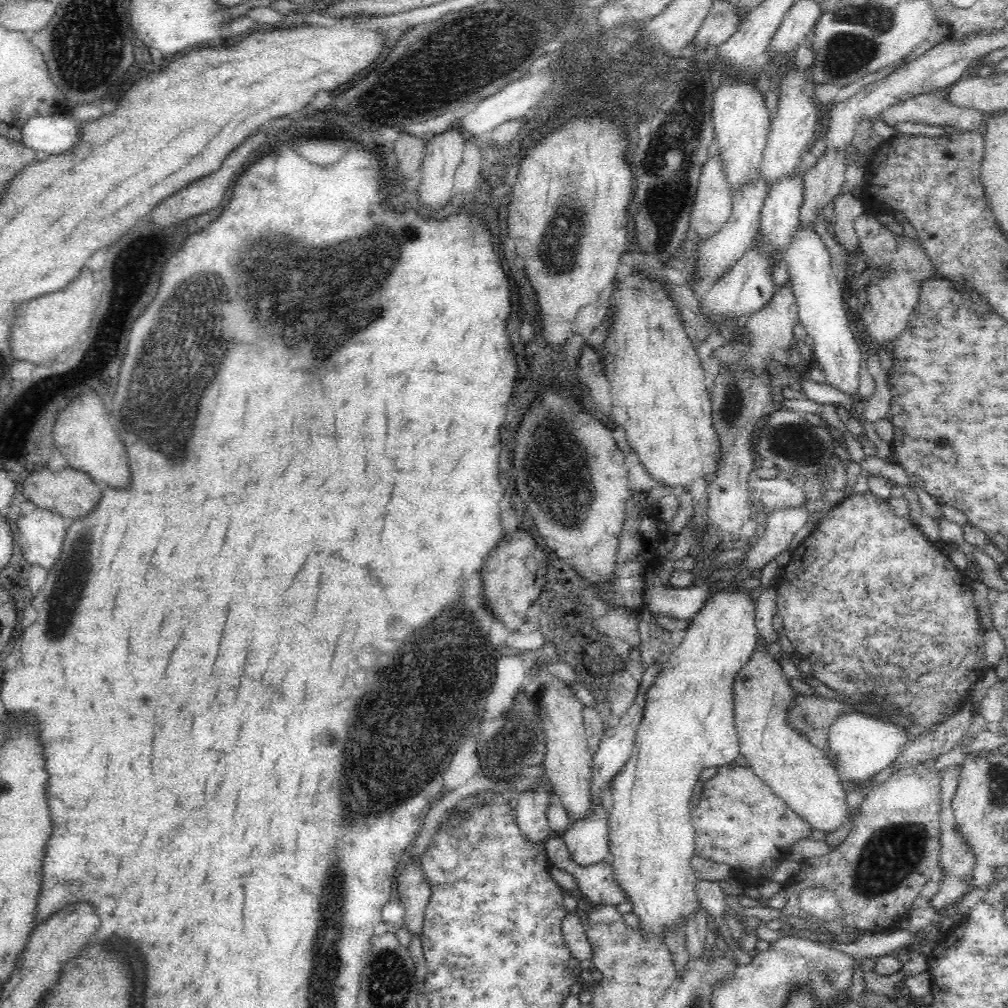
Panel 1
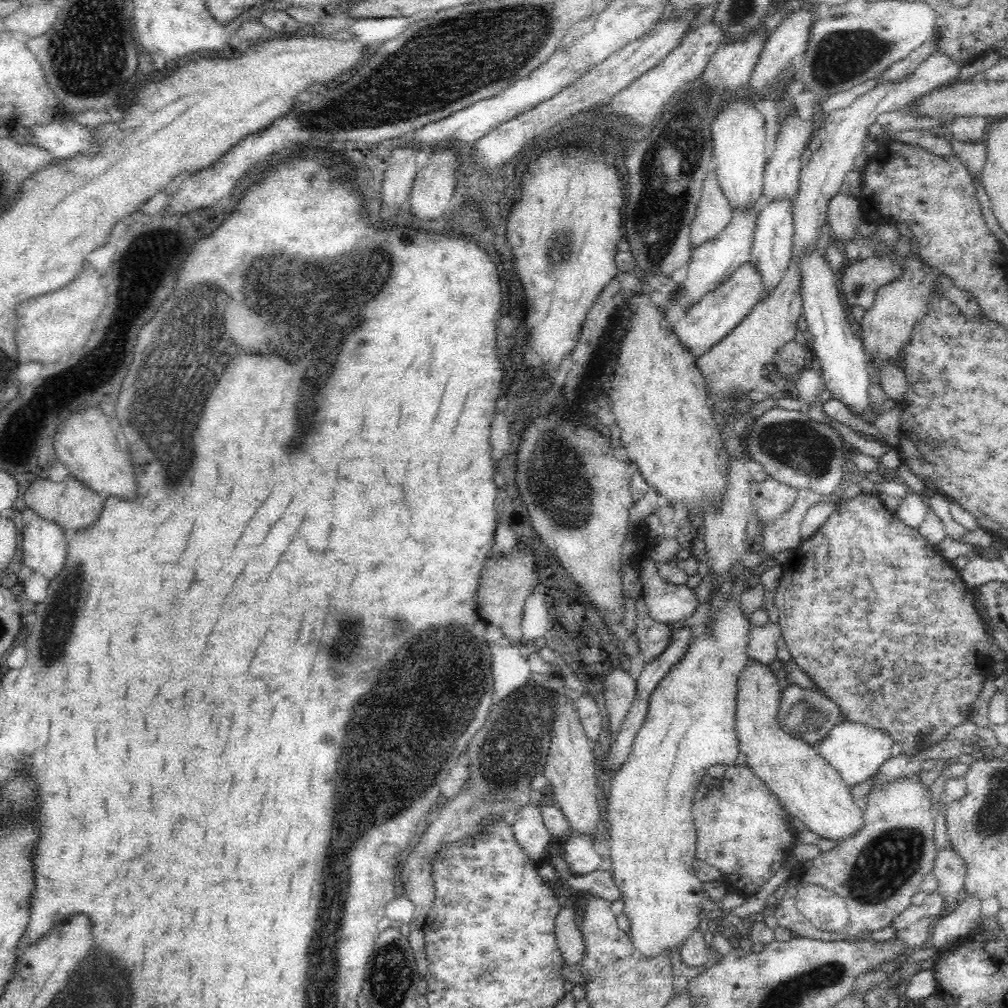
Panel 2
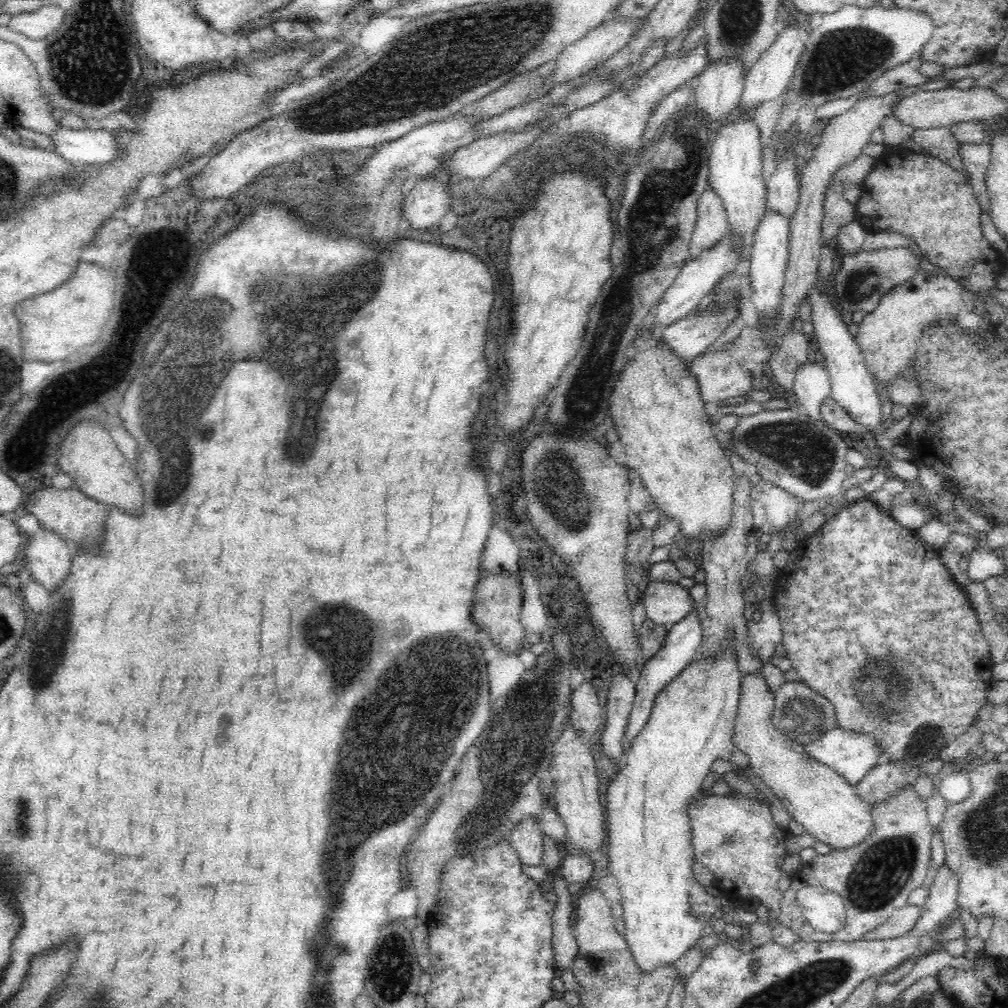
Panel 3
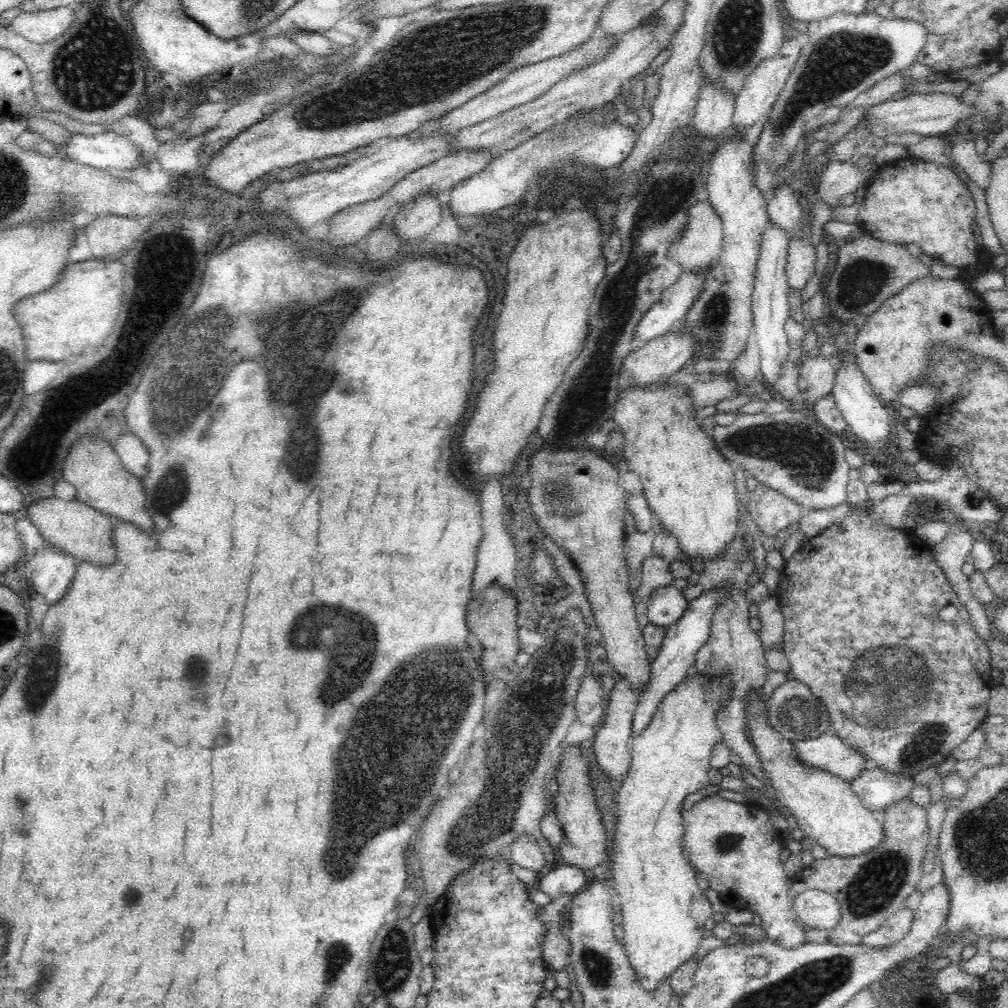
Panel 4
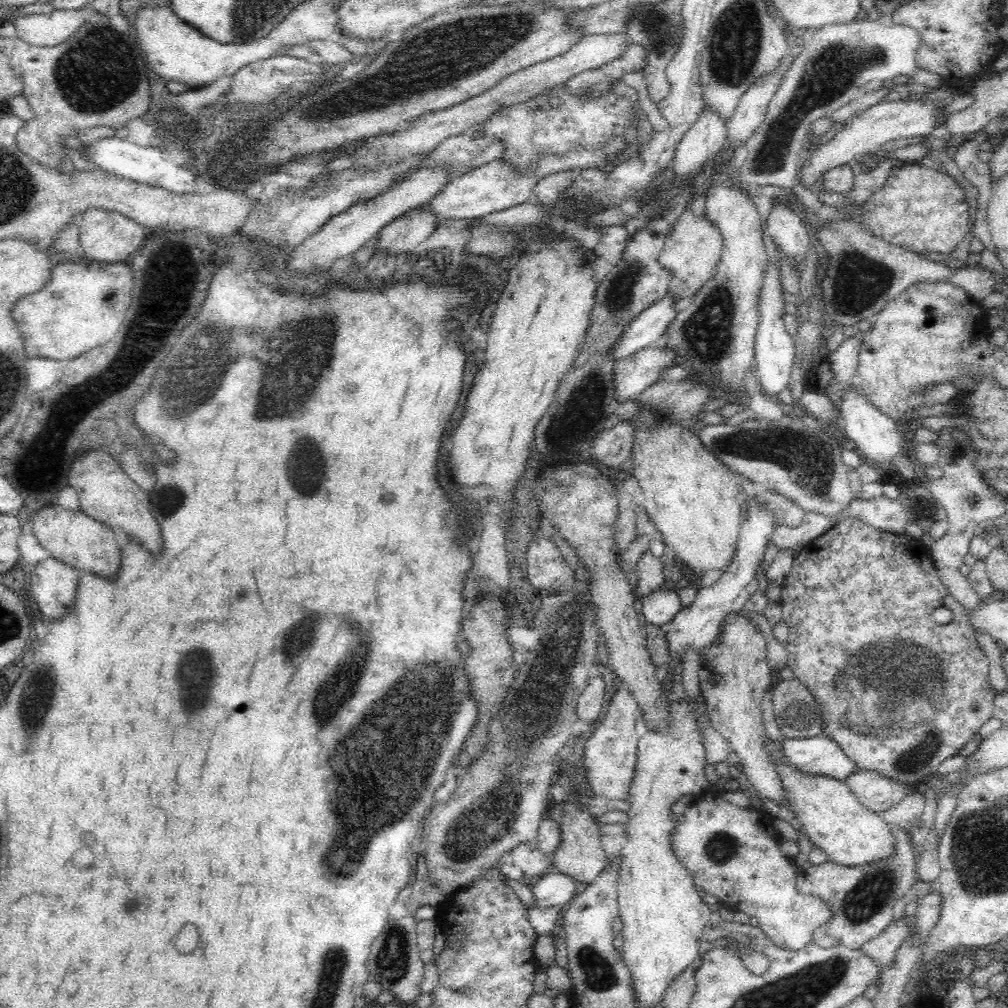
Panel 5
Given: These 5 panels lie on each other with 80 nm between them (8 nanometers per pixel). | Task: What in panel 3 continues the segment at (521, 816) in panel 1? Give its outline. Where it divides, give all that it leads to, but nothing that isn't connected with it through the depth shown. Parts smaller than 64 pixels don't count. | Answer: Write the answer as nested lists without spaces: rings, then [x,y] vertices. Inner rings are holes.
[[[524,820],[510,834],[512,849],[523,866],[542,866],[542,827],[537,820]]]

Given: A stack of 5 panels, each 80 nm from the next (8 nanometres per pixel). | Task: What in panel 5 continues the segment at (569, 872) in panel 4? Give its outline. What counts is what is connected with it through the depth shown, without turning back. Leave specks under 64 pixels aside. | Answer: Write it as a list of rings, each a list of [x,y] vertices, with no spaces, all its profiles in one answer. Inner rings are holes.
[[[555,870],[540,876],[530,883],[536,904],[531,907],[550,908],[558,906],[564,908],[572,897],[578,892],[579,887],[574,879]]]

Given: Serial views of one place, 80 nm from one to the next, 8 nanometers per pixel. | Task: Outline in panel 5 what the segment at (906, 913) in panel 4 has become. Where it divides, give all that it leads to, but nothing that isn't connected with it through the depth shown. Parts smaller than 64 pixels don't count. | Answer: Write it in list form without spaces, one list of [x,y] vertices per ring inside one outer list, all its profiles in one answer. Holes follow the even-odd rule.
[[[903,916],[902,919],[892,922],[886,932],[876,938],[876,940],[870,940],[861,950],[874,960],[874,963],[880,967],[880,970],[886,968],[894,959],[895,952],[912,932],[910,919]]]

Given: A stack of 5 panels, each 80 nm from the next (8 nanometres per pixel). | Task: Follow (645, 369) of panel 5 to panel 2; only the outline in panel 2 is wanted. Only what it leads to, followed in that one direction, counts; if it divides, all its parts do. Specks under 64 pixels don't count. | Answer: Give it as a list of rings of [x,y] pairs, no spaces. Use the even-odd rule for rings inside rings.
[[[749,260],[748,264],[742,263],[742,266],[740,265],[730,275],[730,278],[703,296],[696,306],[687,310],[684,318],[672,323],[666,322],[666,325],[669,325],[668,329],[677,335],[678,341],[689,352],[696,349],[709,349],[731,333],[732,329],[739,326],[740,322],[748,315],[748,310],[755,306],[760,298],[762,298],[762,281]]]

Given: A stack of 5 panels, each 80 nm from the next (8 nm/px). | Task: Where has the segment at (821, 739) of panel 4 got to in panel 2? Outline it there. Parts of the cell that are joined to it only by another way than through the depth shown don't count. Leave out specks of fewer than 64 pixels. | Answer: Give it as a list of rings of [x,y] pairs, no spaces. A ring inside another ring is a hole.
[[[844,721],[835,724],[824,738],[813,746],[820,756],[824,757],[824,760],[828,761],[840,773],[846,785],[853,788],[874,776],[876,770],[880,768],[880,764],[890,759],[892,744],[894,744],[892,737],[888,737],[888,734],[882,733],[880,729]]]

